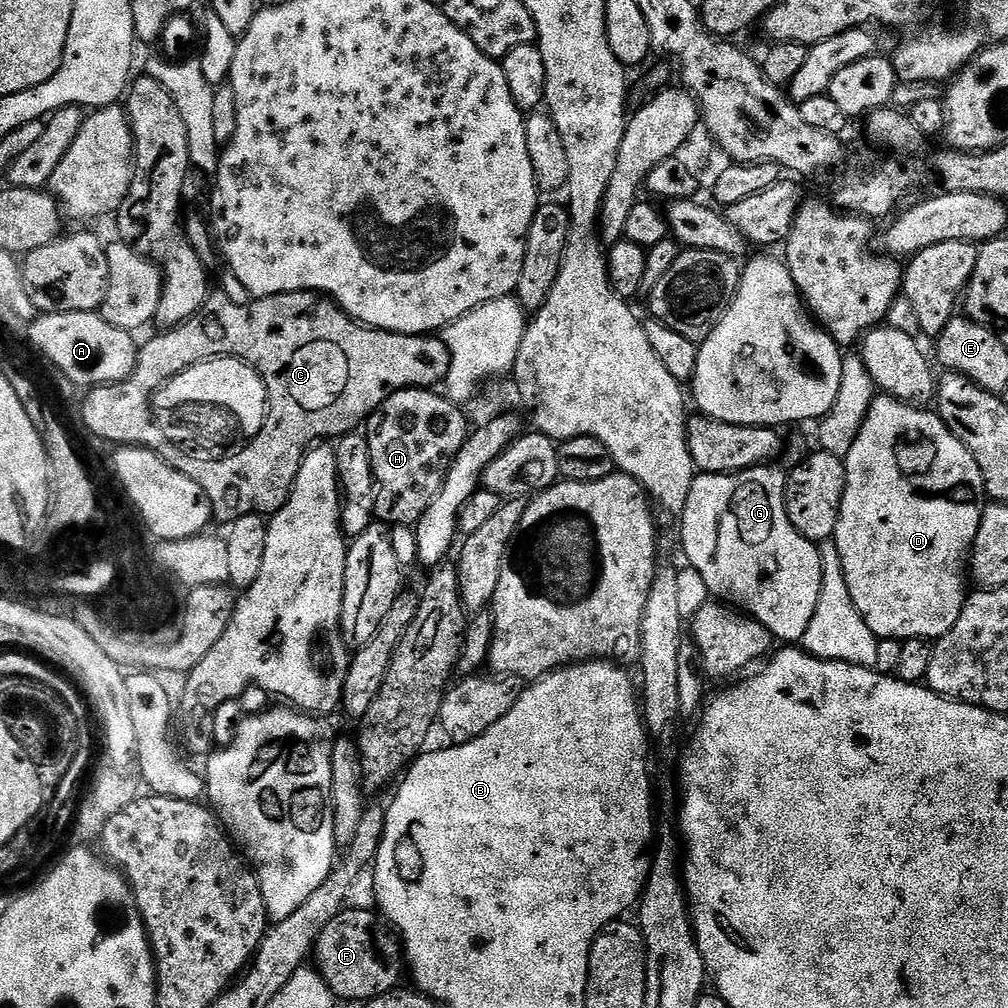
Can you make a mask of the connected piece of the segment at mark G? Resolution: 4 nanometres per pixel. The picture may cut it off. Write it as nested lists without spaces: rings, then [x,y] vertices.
[[[775,463],[759,464],[757,468],[747,468],[741,472],[697,475],[696,481],[690,486],[690,498],[686,498],[686,506],[678,517],[680,540],[684,543],[684,556],[688,559],[687,563],[694,570],[698,570],[698,574],[702,574],[702,582],[706,582],[709,593],[717,601],[751,616],[777,641],[800,642],[803,641],[806,630],[810,626],[810,618],[814,618],[814,610],[818,610],[818,598],[824,589],[824,558],[821,549],[813,541],[802,538],[802,534],[798,534],[798,530],[794,530],[794,526],[790,522],[790,514],[786,514],[786,502],[784,501],[789,473],[776,467]]]

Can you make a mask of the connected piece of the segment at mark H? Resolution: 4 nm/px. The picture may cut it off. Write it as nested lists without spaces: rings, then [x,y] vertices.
[[[404,388],[384,402],[380,425],[368,436],[370,462],[376,475],[375,519],[385,526],[398,524],[415,525],[426,514],[430,502],[442,490],[446,474],[452,468],[457,454],[470,435],[468,420],[463,416],[461,405],[453,404],[447,395],[426,388]]]

